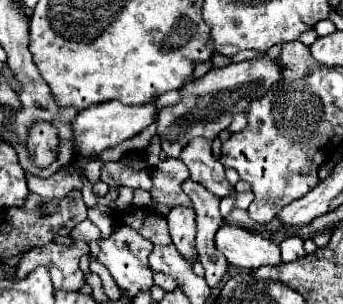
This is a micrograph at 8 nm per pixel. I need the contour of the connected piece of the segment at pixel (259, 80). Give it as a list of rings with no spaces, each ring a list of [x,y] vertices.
[[[262,57],[244,63],[230,63],[226,67],[212,69],[200,79],[192,79],[180,89],[180,101],[176,105],[160,109],[156,129],[160,141],[180,143],[180,147],[186,147],[196,137],[212,141],[224,129],[228,129],[236,113],[242,113],[250,105],[250,101],[260,99],[272,87],[272,83],[278,81],[278,69],[280,67],[278,63],[274,63],[274,59]]]

